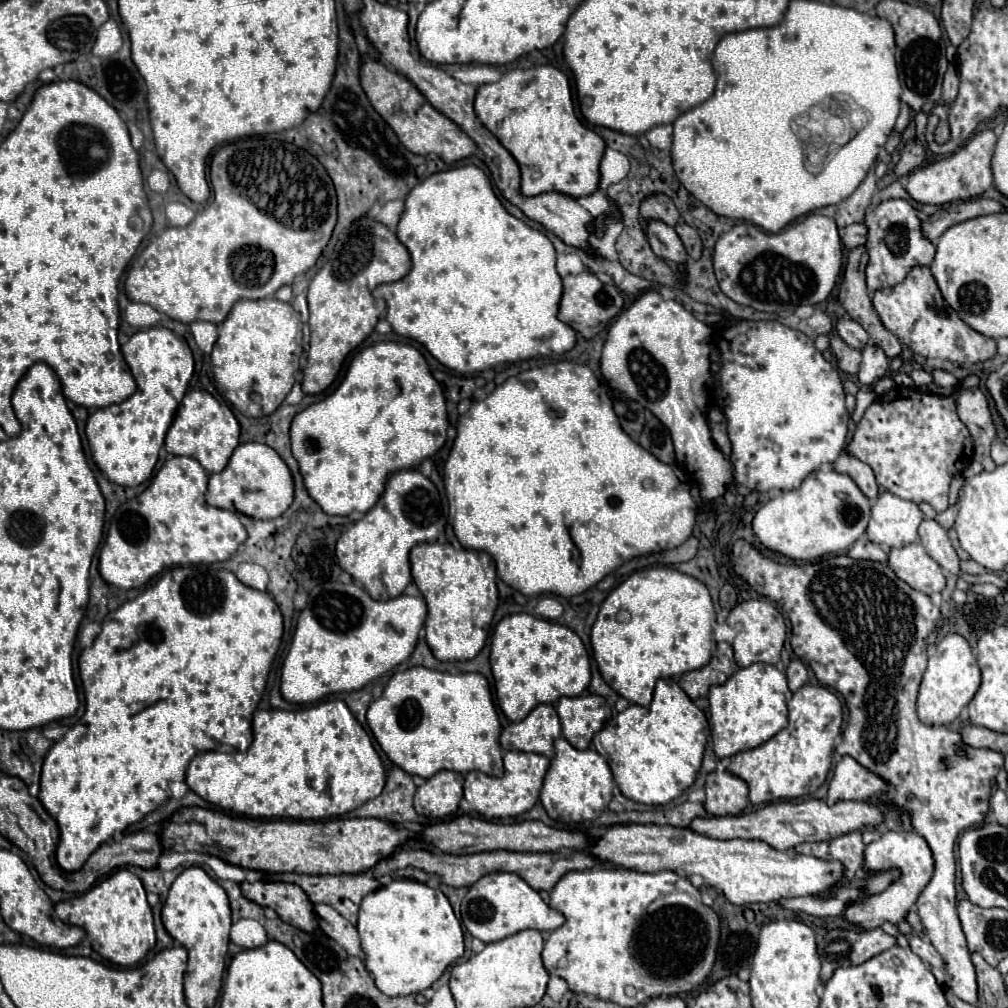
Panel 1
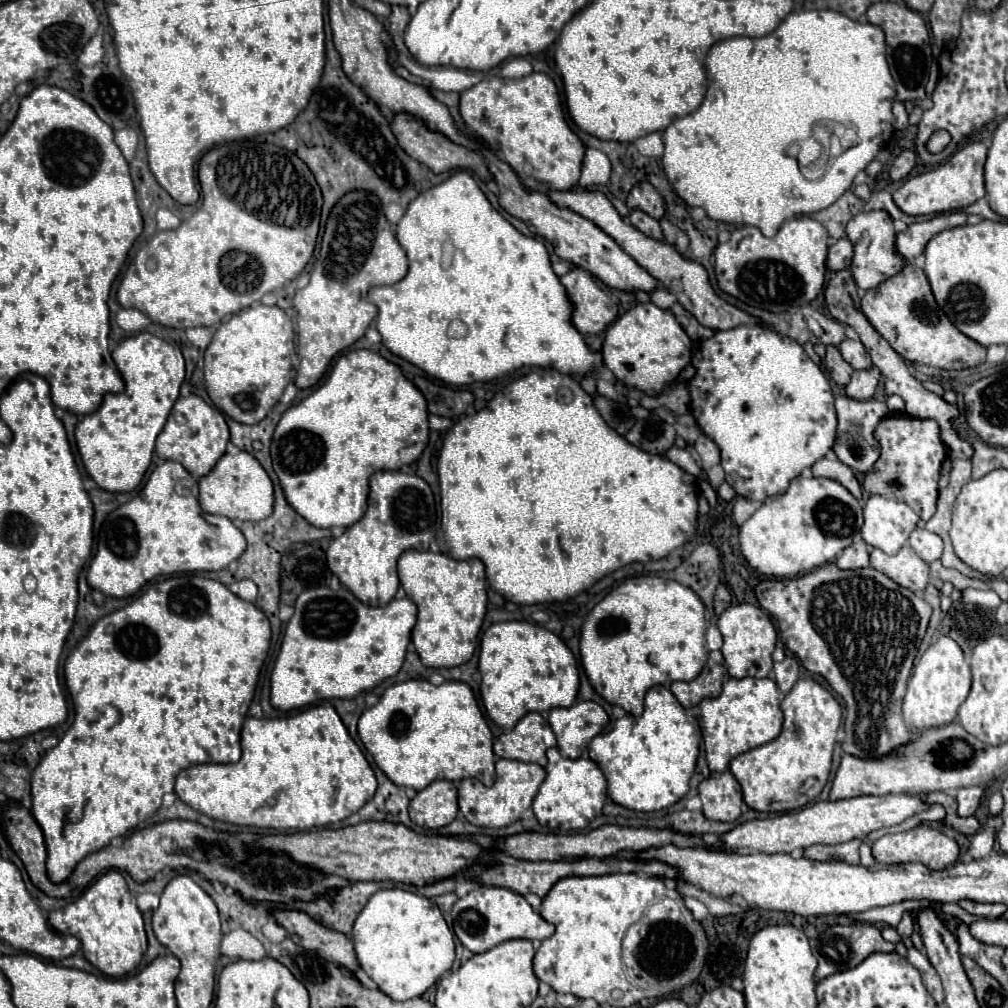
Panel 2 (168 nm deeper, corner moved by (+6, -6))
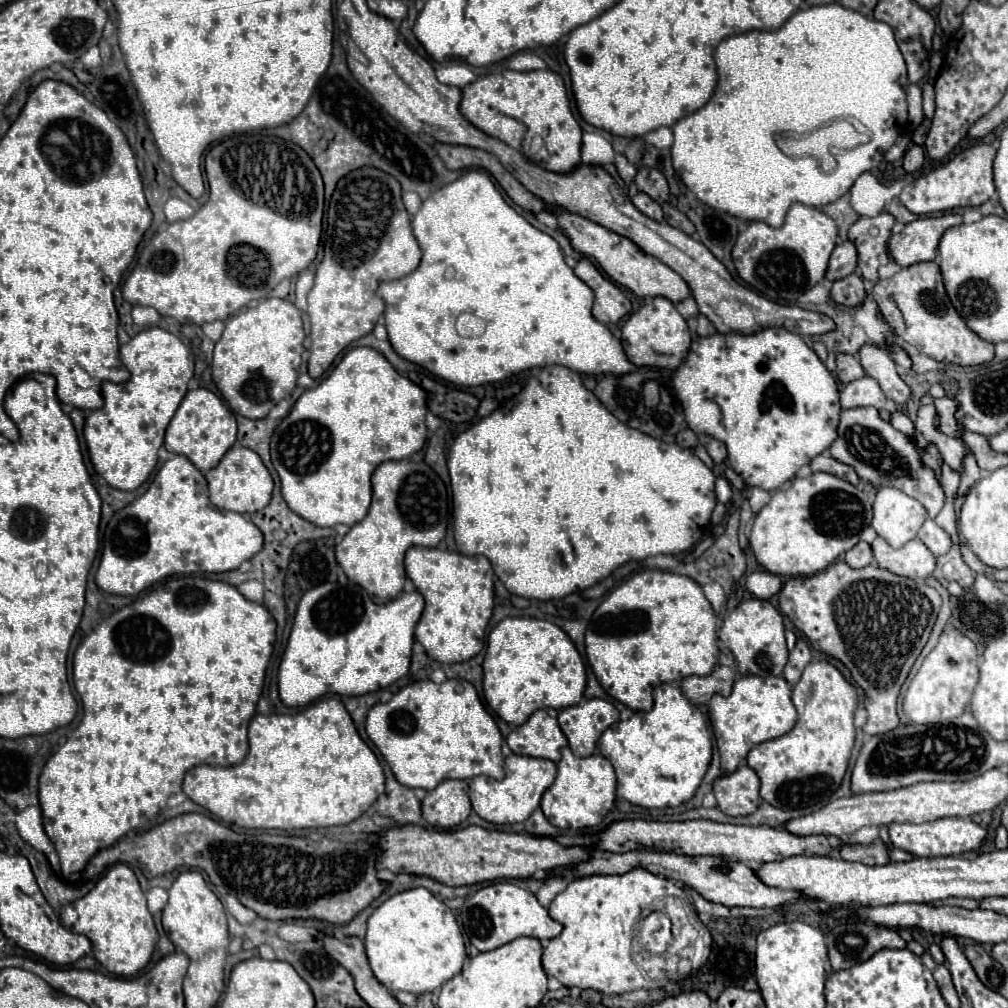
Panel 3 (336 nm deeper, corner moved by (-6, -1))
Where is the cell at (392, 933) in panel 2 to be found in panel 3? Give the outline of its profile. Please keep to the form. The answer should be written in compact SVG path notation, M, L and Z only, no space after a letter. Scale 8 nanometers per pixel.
M427 888L397 892L369 916L365 952L375 978L385 988L411 994L425 994L443 986L461 972L467 956L464 936L453 912Z

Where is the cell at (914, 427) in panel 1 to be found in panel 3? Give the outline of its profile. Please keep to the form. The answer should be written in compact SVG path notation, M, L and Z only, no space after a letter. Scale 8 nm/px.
M927 444L927 448L917 448L917 452L921 454L921 462L923 462L923 466L929 466L935 474L937 474L937 478L941 478L941 466L943 466L943 456L941 456L941 452L937 450L937 446L935 444Z

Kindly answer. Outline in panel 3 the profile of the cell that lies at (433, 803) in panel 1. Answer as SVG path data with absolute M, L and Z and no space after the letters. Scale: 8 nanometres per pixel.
M443 780L435 790L427 792L421 802L423 818L441 830L459 826L471 814L471 802L465 780Z

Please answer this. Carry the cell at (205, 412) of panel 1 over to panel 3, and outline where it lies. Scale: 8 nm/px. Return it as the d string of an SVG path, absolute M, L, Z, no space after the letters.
M207 388L187 392L165 432L165 448L175 454L185 454L201 472L207 472L213 466L217 466L217 462L235 444L235 440L237 440L237 422L233 412L223 404L221 398L217 398Z

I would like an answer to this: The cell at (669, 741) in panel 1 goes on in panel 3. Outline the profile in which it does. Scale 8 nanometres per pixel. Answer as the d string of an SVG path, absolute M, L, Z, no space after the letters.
M661 684L655 688L655 706L651 712L637 712L625 722L613 724L599 740L599 750L615 768L617 774L617 794L631 804L643 806L643 808L667 808L678 807L679 804L693 798L697 792L709 762L711 762L711 750L713 750L713 730L709 726L709 718L693 704L689 702L683 692L677 686Z

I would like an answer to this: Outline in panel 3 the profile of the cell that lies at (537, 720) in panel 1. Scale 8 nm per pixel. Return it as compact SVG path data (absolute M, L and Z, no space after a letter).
M541 708L529 716L529 720L517 726L506 738L515 754L533 758L547 758L559 762L561 748L567 746L567 738L557 726L557 710Z

